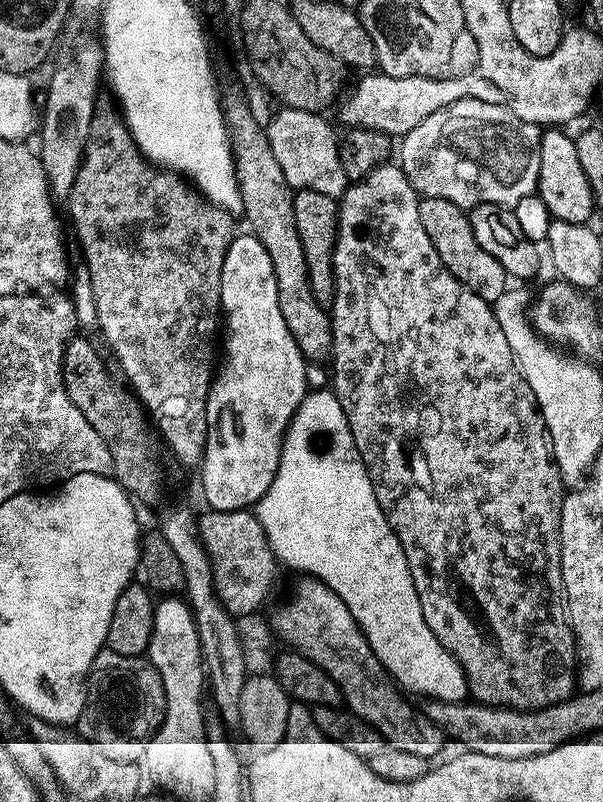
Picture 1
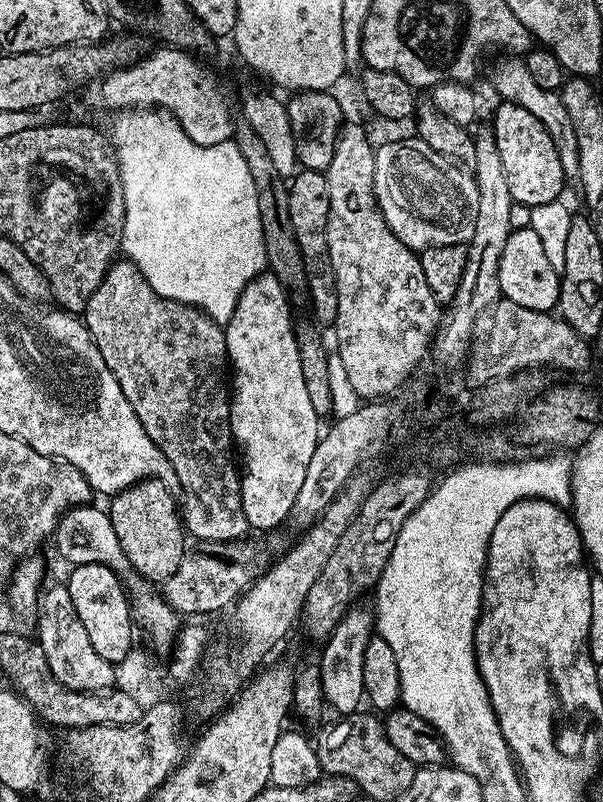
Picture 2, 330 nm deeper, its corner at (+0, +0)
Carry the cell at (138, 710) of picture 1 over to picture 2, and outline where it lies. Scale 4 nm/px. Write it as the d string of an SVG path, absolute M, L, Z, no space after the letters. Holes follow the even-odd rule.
M67 583L50 584L43 589L38 600L38 639L46 654L46 662L50 662L50 670L54 670L54 678L58 678L58 682L62 682L62 686L70 690L102 693L109 691L116 683L117 665L106 662L106 658L101 658L95 652L90 637L82 627L82 621L78 619L78 610L74 610L74 601L70 599Z

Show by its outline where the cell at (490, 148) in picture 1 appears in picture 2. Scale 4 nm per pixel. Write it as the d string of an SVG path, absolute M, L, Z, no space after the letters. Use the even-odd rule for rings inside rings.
M411 139L388 140L376 148L374 190L386 226L413 250L467 244L474 234L480 197L473 173L430 150L426 142Z

